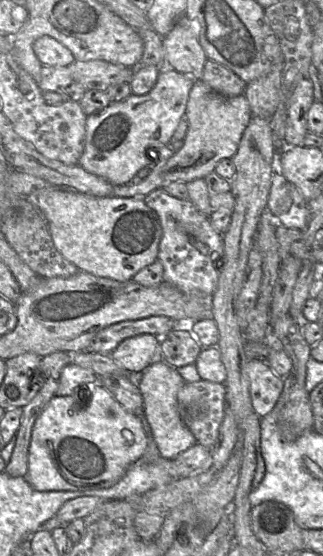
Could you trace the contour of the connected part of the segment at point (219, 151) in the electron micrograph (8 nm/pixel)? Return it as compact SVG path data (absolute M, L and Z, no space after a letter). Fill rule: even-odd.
M194 77L186 104L188 126L175 151L144 171L143 175L130 177L126 181L114 183L112 192L122 196L144 194L165 179L179 179L189 182L205 178L215 170L219 159L232 157L237 151L243 133L249 124L252 112L244 94L227 96L212 88L202 78Z

